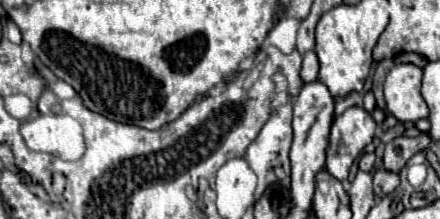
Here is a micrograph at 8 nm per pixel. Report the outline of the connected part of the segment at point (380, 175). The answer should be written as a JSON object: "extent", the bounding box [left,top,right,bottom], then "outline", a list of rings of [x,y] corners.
{"extent":[374,169,400,197],"outline":[[[378,169],[374,173],[374,193],[378,197],[390,195],[398,185],[400,185],[400,177],[396,173],[390,173],[390,171],[384,171],[384,169]]]}

